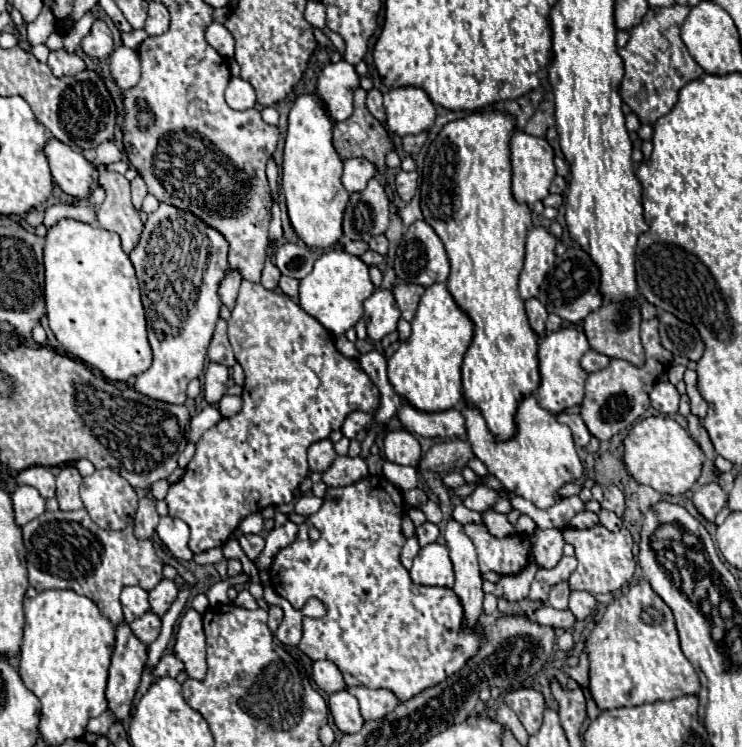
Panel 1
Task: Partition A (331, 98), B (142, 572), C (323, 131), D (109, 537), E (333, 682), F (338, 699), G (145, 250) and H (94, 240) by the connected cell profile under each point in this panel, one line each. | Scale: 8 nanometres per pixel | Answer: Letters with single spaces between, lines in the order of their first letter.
A
B D
C
E
F
G
H

